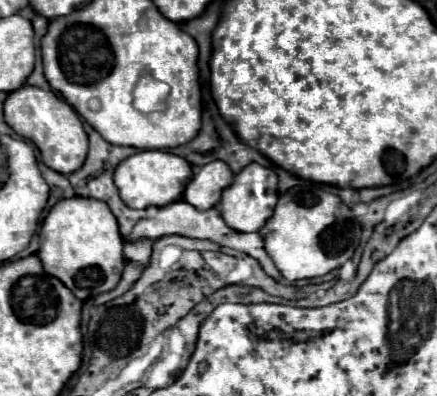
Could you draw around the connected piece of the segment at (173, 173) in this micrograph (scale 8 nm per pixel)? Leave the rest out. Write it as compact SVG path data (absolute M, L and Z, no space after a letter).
M138 151L124 159L114 171L114 185L118 187L122 201L132 209L146 209L150 205L164 207L168 203L178 201L190 179L192 179L190 163L166 151Z

